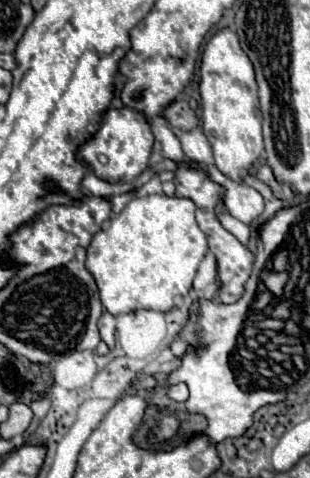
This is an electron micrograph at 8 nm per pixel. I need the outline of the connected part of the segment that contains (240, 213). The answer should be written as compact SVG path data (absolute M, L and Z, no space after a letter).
M193 164L193 166L205 168L213 182L225 186L225 204L227 204L227 210L237 220L241 220L245 224L251 224L263 212L263 198L261 198L261 194L257 190L249 188L243 182L235 182L235 180L225 178L215 166L205 166L205 164Z

